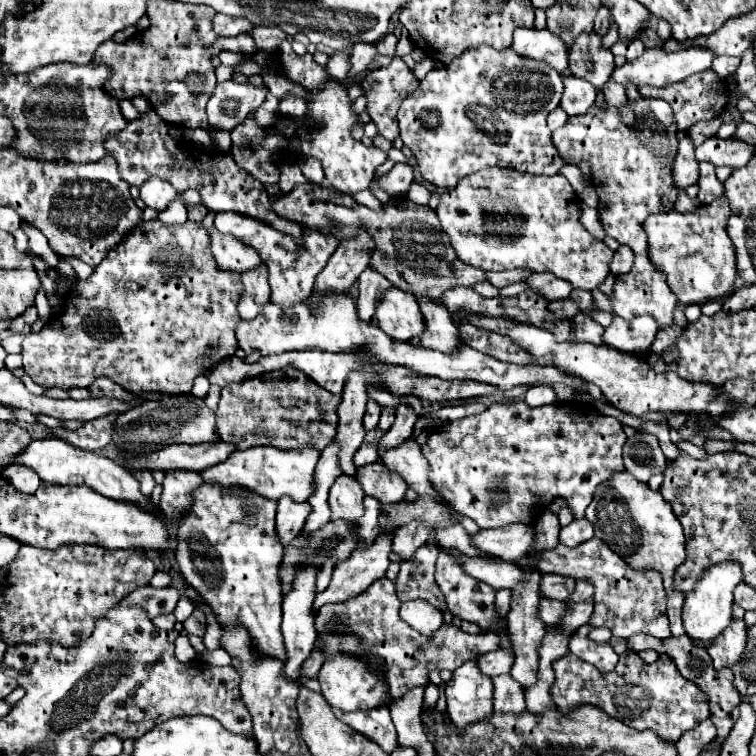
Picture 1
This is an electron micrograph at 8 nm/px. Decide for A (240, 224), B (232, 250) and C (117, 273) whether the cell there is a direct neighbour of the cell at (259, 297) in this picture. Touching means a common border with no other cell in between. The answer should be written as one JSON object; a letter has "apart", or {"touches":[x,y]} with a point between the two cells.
{"A":{"touches":[268,281]},"B":{"touches":[252,269]},"C":{"touches":[240,298]}}

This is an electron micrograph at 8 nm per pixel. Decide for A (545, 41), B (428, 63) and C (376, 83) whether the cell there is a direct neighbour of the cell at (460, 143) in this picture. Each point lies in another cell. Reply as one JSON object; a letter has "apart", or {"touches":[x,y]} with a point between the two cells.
{"A":{"touches":[535,60]},"B":{"touches":[428,72]},"C":{"touches":[401,105]}}

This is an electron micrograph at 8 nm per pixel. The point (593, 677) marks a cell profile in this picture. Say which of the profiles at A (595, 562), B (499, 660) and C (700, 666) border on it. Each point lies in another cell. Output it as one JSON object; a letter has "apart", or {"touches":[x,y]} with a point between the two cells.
{"A":{"touches":[620,637]},"B":"apart","C":{"touches":[689,680]}}

